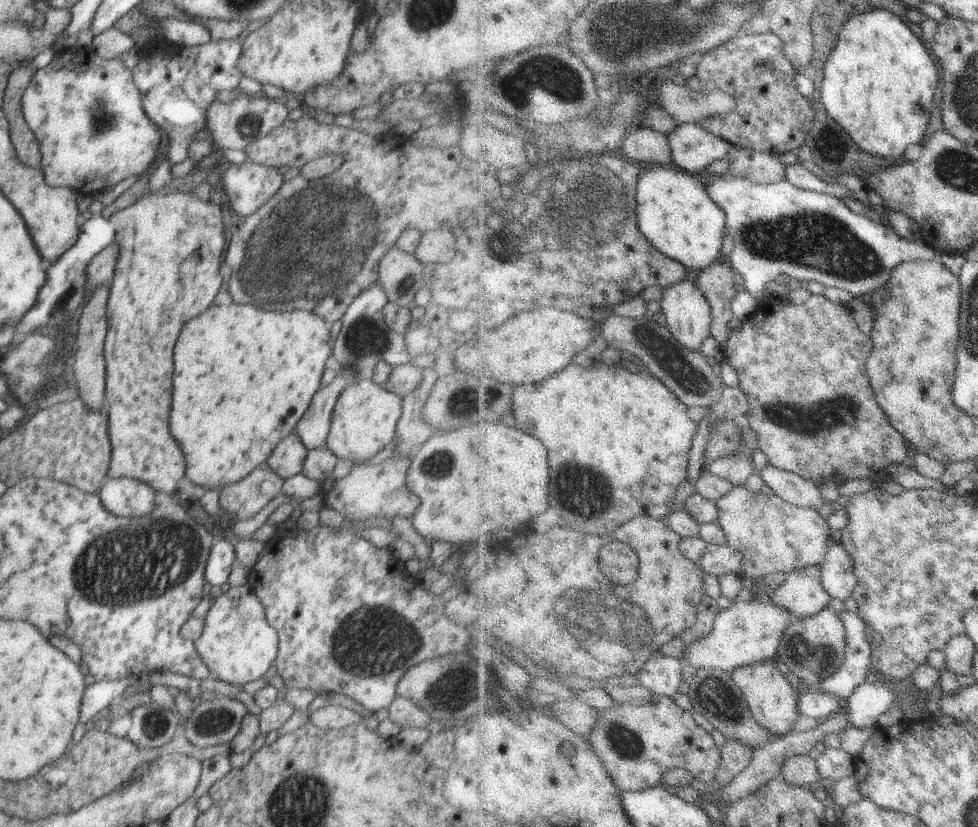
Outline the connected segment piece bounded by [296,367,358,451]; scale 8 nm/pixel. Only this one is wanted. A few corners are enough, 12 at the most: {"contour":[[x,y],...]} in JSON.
{"contour":[[341,368],[320,387],[296,426],[308,451],[324,446],[334,405],[352,384],[354,369]]}

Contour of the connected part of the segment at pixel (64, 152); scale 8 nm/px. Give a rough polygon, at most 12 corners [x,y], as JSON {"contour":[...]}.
{"contour":[[51,56],[22,97],[52,187],[146,171],[159,128],[133,72]]}

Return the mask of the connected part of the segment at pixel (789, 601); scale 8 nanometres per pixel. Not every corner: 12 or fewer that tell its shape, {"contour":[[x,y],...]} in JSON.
{"contour":[[820,565],[792,571],[773,595],[792,624],[833,599]]}

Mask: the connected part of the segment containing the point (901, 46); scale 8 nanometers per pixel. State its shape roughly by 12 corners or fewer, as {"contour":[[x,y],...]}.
{"contour":[[878,9],[841,30],[820,93],[876,158],[926,134],[938,72]]}

